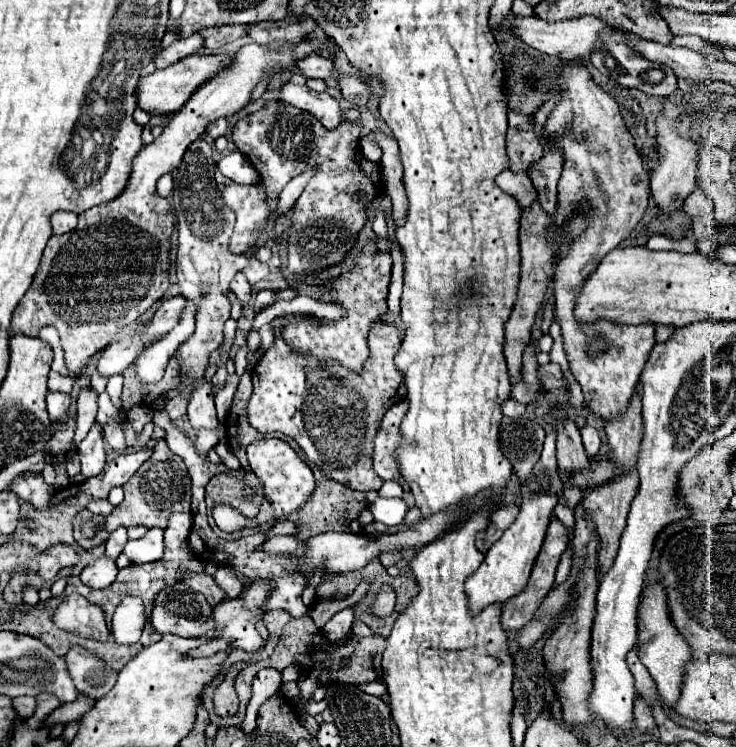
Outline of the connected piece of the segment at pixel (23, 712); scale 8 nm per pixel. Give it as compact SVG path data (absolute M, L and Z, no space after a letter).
M17 697L13 699L15 701L15 707L17 707L17 713L21 719L25 717L31 717L37 709L37 703L35 703L35 697Z

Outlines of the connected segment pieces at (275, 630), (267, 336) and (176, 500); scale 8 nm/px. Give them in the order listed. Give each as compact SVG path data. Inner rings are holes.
M271 610L264 614L263 622L269 631L269 642L277 644L279 633L282 633L284 626L291 616L285 610Z
M263 325L263 327L259 329L259 337L261 337L261 345L259 345L261 353L263 353L263 349L267 349L269 345L273 347L273 343L275 343L275 333L273 333L271 325Z
M159 441L153 451L151 457L137 469L137 473L123 485L125 489L125 499L121 501L121 505L115 507L115 511L108 516L94 515L90 511L81 511L73 520L73 536L75 541L85 547L91 549L99 543L99 537L107 537L109 533L115 530L115 527L144 525L153 529L153 527L165 527L167 525L167 515L175 513L175 511L187 511L191 507L191 477L187 473L187 467L183 463L183 459L179 459L179 455L171 453L171 449L167 447L165 441ZM85 521L93 521L99 523L99 531L95 533L95 537L83 537L81 533L81 523Z

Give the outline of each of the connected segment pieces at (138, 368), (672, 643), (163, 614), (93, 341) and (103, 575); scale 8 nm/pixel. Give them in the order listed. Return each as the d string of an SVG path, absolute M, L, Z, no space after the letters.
M187 299L187 307L181 311L179 323L169 333L165 333L159 341L149 343L141 349L141 353L131 363L139 383L147 385L163 377L167 361L173 357L179 343L187 341L187 337L195 331L195 313L197 313L195 301Z
M653 583L643 591L643 599L639 605L639 659L649 669L651 677L657 683L659 695L663 697L667 707L673 707L679 697L679 687L683 679L683 667L687 659L691 659L691 649L683 643L679 631L671 627L671 619L667 619L667 603L663 603L663 587Z
M175 583L159 591L149 623L161 635L199 637L211 629L211 623L207 621L209 617L211 605L207 599L191 587Z
M317 25L313 35L307 35L299 43L283 47L249 43L233 53L231 63L201 83L187 103L169 117L163 133L135 155L125 189L109 203L91 207L79 215L75 247L73 233L53 235L49 239L29 291L13 311L9 337L17 333L37 337L41 327L53 325L61 339L67 369L77 371L87 365L121 327L137 321L169 287L167 265L173 213L169 201L159 197L155 189L157 179L179 167L183 151L205 133L209 121L237 115L251 101L251 93L263 77L287 71L287 67L295 65L299 59L319 55L321 51L329 51L329 55L335 57L339 49L323 27Z
M101 557L101 559L89 563L89 565L83 569L81 581L83 581L85 585L89 585L91 589L105 589L105 587L109 587L109 585L115 581L117 571L119 571L119 569L117 569L117 565L115 565L113 559Z

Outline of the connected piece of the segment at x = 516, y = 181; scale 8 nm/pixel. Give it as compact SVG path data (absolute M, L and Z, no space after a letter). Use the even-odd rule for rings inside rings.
M503 171L501 175L497 175L497 185L511 195L531 195L531 191L535 191L531 179L527 173L523 171Z

